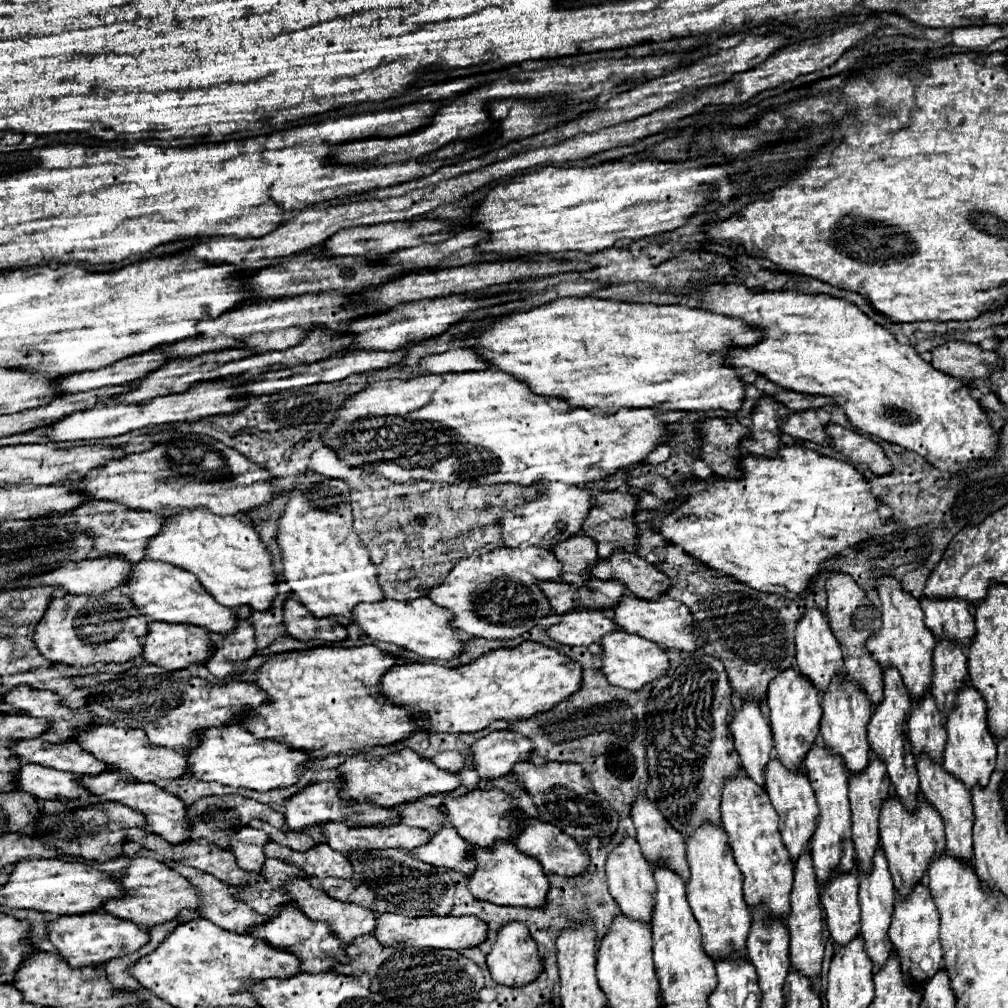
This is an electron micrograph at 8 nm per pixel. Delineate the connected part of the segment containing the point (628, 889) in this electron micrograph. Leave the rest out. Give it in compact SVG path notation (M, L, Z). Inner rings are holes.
M624 838L624 842L616 850L612 850L606 862L606 878L610 894L620 906L622 914L626 914L632 920L644 920L644 924L650 924L654 910L654 892L656 892L654 868L644 860L640 846L634 838Z

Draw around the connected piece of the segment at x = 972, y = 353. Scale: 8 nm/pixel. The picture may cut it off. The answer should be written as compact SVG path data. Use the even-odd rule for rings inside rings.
M948 342L932 350L932 366L954 378L972 382L976 378L990 378L992 372L1002 368L1002 358L992 350L982 350L968 342Z

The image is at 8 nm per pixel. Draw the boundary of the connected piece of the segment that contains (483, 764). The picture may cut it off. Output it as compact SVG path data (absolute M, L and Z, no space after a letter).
M490 732L472 746L472 766L486 780L508 776L512 774L516 762L530 760L534 748L534 742L518 732Z

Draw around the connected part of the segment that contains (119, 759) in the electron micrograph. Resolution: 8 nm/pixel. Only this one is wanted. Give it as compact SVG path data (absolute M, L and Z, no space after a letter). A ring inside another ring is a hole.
M92 726L88 730L78 732L76 742L86 750L92 752L98 760L104 760L106 764L112 764L114 770L120 774L130 774L134 780L154 782L160 788L166 788L170 782L186 776L188 772L188 760L186 752L174 750L174 748L156 748L148 744L148 736L144 730L138 728L116 728L116 726Z

